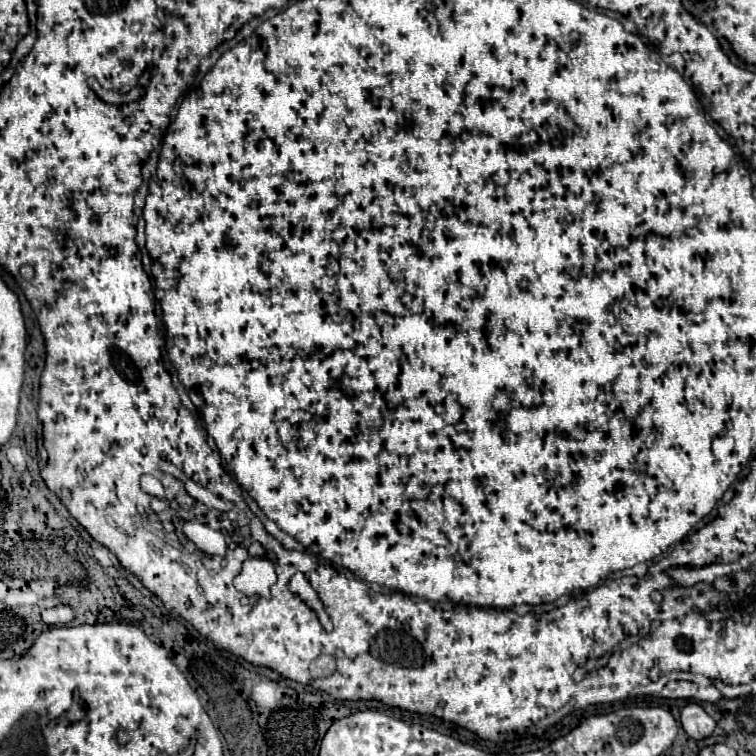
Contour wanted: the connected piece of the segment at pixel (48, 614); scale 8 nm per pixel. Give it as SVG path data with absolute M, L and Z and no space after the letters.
M58 605L42 611L42 621L46 625L66 625L74 619L74 611L68 605Z

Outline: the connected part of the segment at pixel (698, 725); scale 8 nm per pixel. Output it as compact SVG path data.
M688 703L680 713L680 723L688 737L692 739L706 739L712 735L716 721L696 703Z

